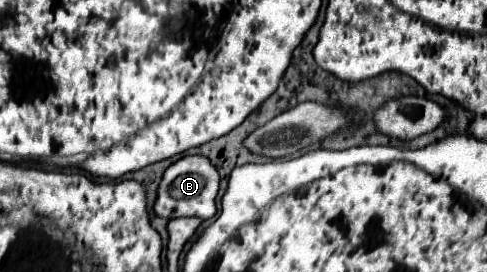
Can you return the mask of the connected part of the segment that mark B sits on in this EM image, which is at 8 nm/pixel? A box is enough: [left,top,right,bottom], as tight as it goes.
[155,155,221,219]

